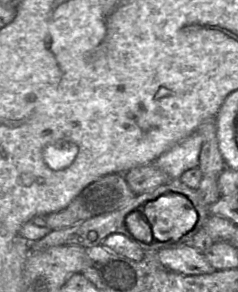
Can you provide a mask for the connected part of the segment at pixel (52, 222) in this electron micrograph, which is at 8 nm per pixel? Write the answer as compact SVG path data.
M115 173L108 174L85 187L66 208L46 216L46 226L50 228L51 231L73 226L101 214L120 209L136 196L137 195L131 190L124 175Z

